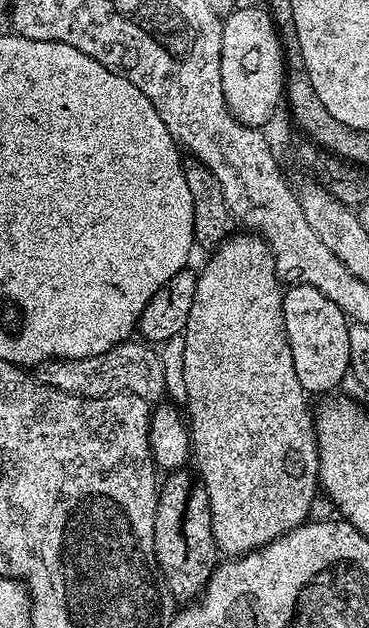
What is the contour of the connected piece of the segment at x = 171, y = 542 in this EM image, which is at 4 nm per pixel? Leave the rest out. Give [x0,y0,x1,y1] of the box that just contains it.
[154,468,208,604]

